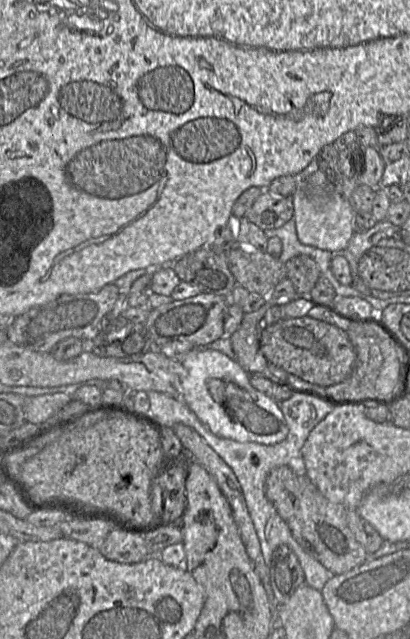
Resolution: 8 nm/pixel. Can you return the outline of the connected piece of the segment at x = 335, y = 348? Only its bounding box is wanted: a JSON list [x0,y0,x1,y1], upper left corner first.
[260,315,357,387]

